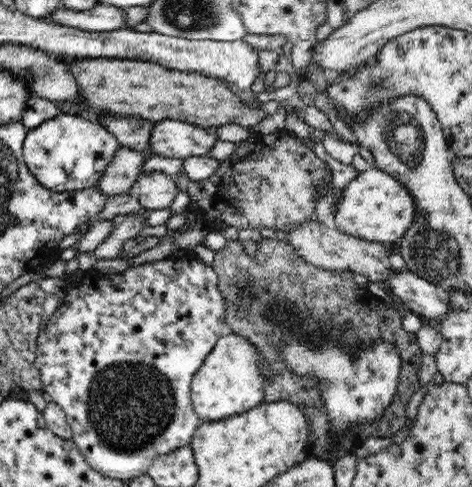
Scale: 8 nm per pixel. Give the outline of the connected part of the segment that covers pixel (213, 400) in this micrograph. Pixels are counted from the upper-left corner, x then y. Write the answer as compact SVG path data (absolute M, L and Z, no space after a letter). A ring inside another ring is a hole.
M233 333L218 340L196 372L191 384L192 406L202 421L222 420L260 406L266 386L265 374L260 371L260 350L244 336Z

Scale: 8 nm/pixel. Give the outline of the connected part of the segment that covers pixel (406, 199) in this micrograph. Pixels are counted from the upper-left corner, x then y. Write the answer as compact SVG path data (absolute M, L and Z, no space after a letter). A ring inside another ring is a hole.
M368 167L352 177L340 190L332 219L340 233L395 246L414 222L414 201L391 174Z

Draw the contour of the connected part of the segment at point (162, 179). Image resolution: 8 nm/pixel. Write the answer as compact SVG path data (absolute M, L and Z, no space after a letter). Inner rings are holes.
M159 171L139 176L136 186L138 203L148 211L169 209L179 192L173 177Z

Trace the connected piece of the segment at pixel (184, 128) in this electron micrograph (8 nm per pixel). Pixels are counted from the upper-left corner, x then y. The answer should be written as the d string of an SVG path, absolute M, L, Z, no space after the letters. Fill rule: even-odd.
M164 119L153 123L147 148L151 156L185 159L206 156L207 150L216 141L211 128Z

